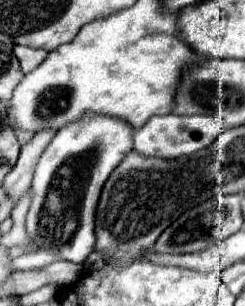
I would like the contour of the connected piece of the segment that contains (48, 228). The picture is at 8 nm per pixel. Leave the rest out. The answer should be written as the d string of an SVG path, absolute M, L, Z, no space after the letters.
M87 114L87 118L81 118L81 122L63 126L55 134L47 150L43 152L33 176L33 204L27 212L29 238L35 240L41 248L59 254L63 260L83 264L95 248L93 222L95 222L95 208L97 208L101 188L109 178L111 170L117 168L119 162L125 158L125 154L129 154L131 150L133 150L133 128L129 128L127 122L121 122L121 118Z

